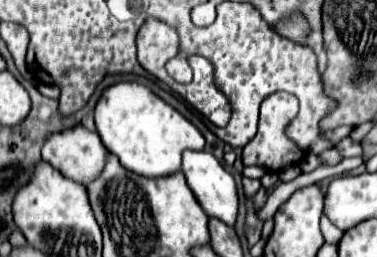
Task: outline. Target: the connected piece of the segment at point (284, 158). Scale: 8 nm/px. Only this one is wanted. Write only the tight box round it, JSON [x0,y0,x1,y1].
[243,113,305,173]

